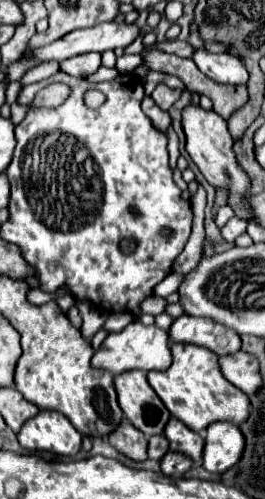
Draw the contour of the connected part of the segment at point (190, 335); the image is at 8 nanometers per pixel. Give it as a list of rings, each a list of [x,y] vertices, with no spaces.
[[[182,315],[174,319],[168,335],[174,343],[202,345],[216,355],[230,355],[240,349],[240,337],[236,331],[204,317]]]

